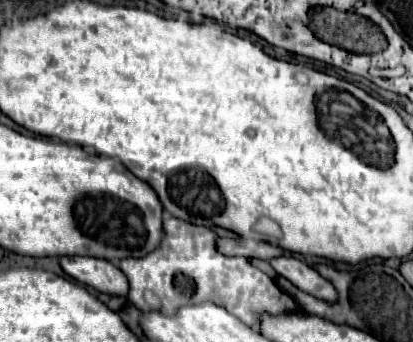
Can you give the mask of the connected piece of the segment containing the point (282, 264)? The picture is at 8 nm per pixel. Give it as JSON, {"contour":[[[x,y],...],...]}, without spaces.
{"contour":[[[275,257],[269,261],[275,271],[279,271],[281,277],[289,279],[295,287],[301,287],[305,293],[311,293],[319,299],[335,301],[337,293],[329,281],[325,281],[321,275],[317,275],[307,263],[303,263],[297,257]]]}

